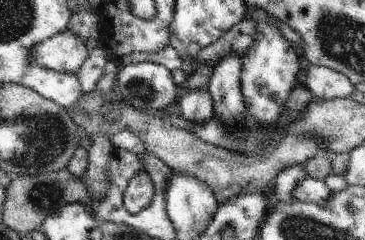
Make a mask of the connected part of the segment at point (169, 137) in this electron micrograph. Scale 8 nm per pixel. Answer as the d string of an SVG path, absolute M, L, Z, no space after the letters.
M96 90L83 93L81 98L67 110L74 123L78 127L82 127L90 137L98 132L112 137L120 130L132 130L146 144L148 152L160 157L174 171L180 174L189 174L203 181L213 191L220 206L230 198L237 198L240 191L252 181L252 177L260 177L260 183L270 183L278 175L278 172L282 171L284 165L303 164L316 152L324 150L321 142L318 139L314 140L310 135L290 134L280 137L278 145L275 145L275 150L266 159L262 159L260 155L246 156L240 152L232 152L230 149L202 141L190 130L177 128L168 117L164 117L162 114L147 114L133 108L114 90L108 94Z

